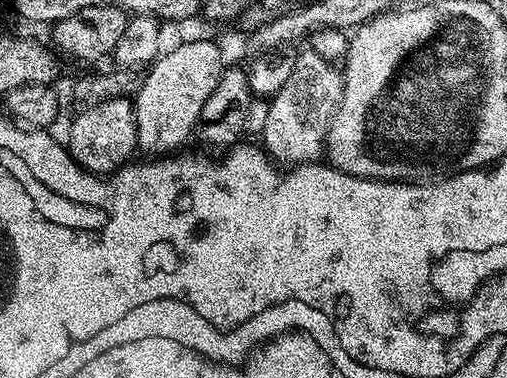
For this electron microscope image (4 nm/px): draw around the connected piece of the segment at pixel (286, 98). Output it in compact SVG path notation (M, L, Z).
M314 51L299 53L293 63L293 75L270 98L263 117L262 148L272 161L283 167L310 165L325 153L327 126L335 117L339 100L343 97L343 75L332 62Z

